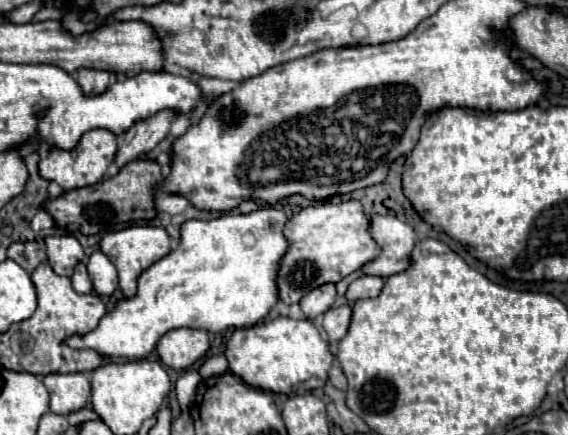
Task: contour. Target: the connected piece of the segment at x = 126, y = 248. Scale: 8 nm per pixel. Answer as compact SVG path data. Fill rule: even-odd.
M130 226L118 232L108 232L100 242L100 250L116 266L120 278L120 290L124 292L126 298L132 298L138 290L140 274L170 252L170 236L164 228L158 226Z

